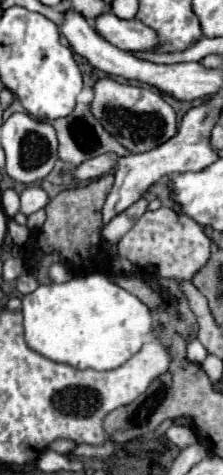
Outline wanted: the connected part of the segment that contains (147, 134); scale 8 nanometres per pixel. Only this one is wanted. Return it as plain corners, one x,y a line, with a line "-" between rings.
100,79
94,87
94,99
90,103
94,117
106,127
120,145
124,145
130,153
144,153
150,151
176,135
176,113
164,101
160,93
150,89
132,87
126,83
118,83
112,79

